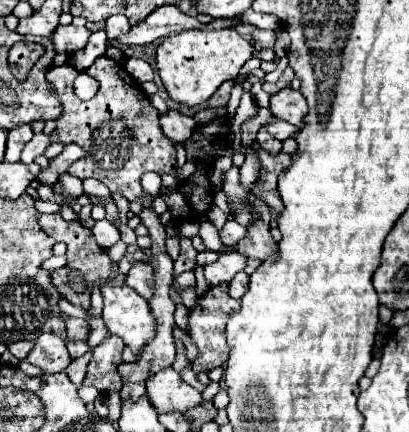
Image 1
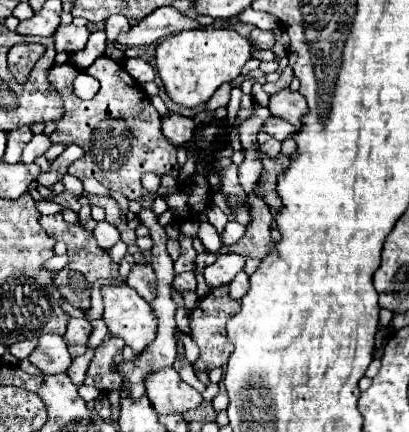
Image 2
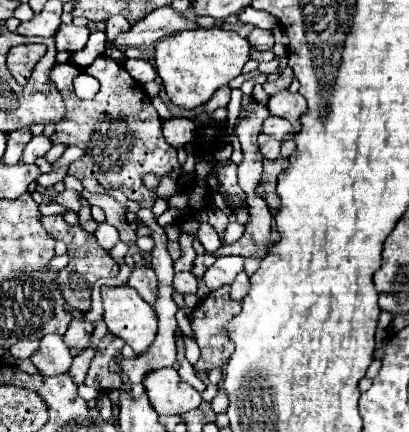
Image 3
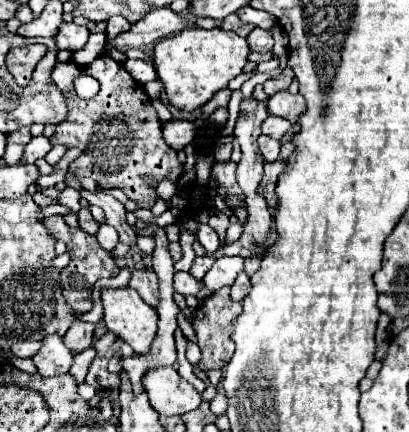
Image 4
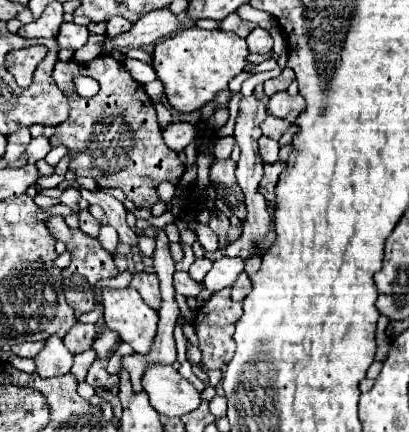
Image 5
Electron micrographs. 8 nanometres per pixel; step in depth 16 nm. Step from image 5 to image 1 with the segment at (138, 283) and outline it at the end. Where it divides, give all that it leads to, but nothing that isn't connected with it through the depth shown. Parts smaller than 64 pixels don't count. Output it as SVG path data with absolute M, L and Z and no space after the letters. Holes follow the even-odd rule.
M138 260L132 262L128 278L126 278L126 284L130 288L134 288L142 298L150 300L152 290L154 290L154 272L152 272L152 266L148 262L138 262Z

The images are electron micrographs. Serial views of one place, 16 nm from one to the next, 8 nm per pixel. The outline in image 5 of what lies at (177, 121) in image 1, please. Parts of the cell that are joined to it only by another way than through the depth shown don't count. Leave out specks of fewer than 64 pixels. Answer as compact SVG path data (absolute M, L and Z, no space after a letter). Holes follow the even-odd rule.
M172 122L168 128L164 128L164 142L174 152L184 150L188 144L192 144L196 138L196 126L190 122Z

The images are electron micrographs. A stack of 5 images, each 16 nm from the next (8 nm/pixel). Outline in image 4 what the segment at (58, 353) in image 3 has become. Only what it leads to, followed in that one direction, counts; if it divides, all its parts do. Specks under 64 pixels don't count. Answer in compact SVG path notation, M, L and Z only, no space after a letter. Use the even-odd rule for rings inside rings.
M48 334L40 342L42 342L42 348L32 356L32 362L38 368L38 374L40 376L66 374L72 366L72 354L62 342L62 338L56 334Z

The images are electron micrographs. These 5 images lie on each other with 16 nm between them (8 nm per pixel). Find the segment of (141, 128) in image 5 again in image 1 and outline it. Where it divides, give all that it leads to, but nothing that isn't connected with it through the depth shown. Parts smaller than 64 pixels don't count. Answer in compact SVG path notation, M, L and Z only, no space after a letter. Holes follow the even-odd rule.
M108 56L98 58L90 68L86 68L86 74L96 78L100 84L96 96L88 102L82 102L74 94L72 82L78 74L80 72L70 64L52 66L46 74L48 84L62 102L62 114L56 120L56 130L50 134L52 142L76 142L88 152L82 160L76 160L68 172L80 180L98 178L112 192L120 192L128 202L136 200L146 208L152 206L152 196L140 186L140 176L148 170L158 174L176 174L178 168L176 148L164 132L160 132L158 110L150 104L140 84L136 84L136 80L132 80L124 68Z

